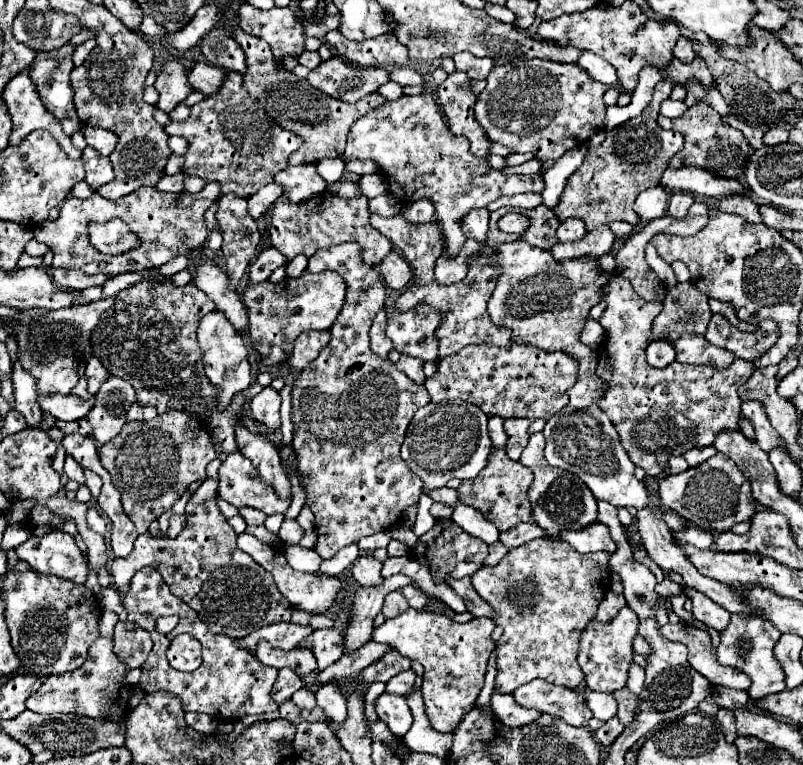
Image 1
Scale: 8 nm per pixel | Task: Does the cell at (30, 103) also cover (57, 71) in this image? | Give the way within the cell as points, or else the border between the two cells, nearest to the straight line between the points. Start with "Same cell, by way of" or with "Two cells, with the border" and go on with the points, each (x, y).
Two cells, with the border (29, 68), (29, 74), (35, 83), (37, 94), (44, 102), (46, 109), (60, 121), (64, 133), (71, 136)

